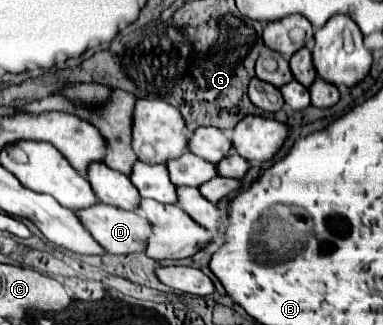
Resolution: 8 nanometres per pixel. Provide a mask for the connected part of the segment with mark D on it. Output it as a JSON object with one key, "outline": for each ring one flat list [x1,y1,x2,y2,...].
{"outline":[[100,204,80,210,78,216,88,232,98,238,102,248,110,254,134,254,146,250,152,226,138,212]]}

